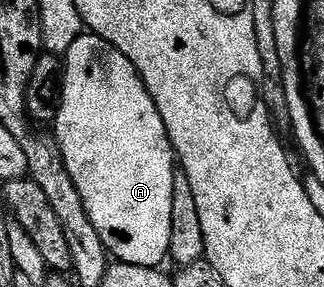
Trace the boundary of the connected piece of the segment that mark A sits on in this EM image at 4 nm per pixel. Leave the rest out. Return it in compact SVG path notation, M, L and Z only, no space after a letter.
M84 33L73 41L73 45L67 51L63 65L63 94L59 101L59 116L53 124L53 134L59 140L59 148L65 161L65 169L69 169L69 177L73 177L73 185L77 185L77 193L81 193L81 201L85 201L85 209L89 213L89 221L93 221L93 229L101 237L101 241L107 246L108 252L118 262L129 265L141 265L142 267L159 267L162 259L168 258L169 232L173 226L173 181L177 174L177 160L175 151L165 129L165 121L161 121L161 113L157 113L157 105L145 89L143 78L137 73L137 69L113 45L109 45L99 35Z

